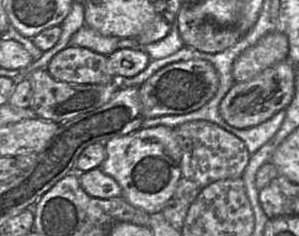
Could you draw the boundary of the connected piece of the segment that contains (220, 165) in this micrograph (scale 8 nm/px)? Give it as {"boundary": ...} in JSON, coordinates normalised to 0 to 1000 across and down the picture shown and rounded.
{"boundary":[[[689,508],[622,517],[582,555],[605,627],[609,750],[642,763],[672,797],[729,763],[809,750],[839,657],[803,585]]]}

